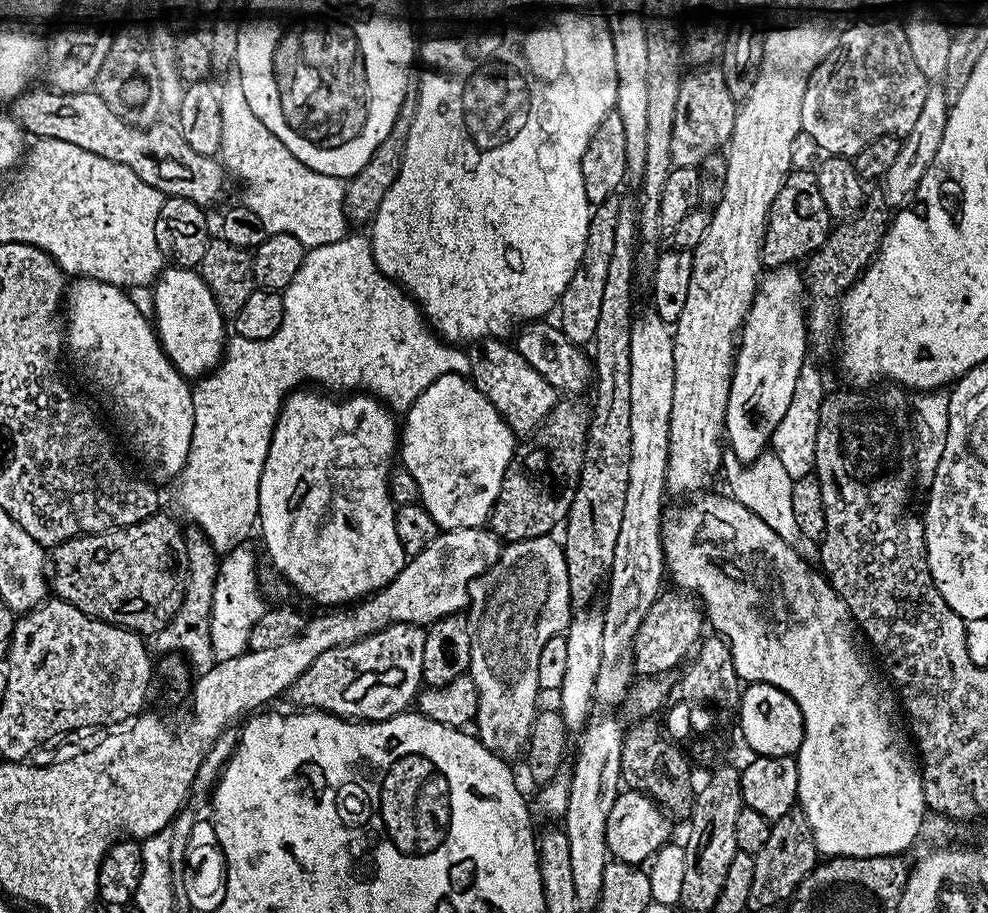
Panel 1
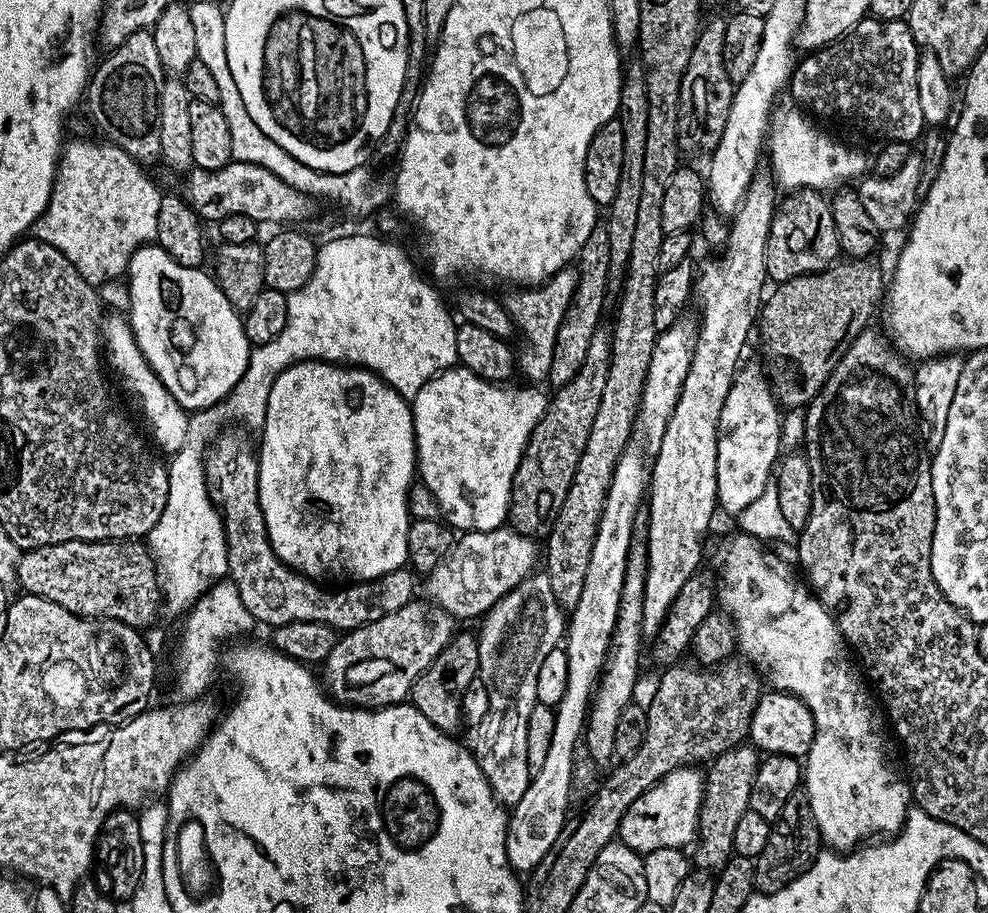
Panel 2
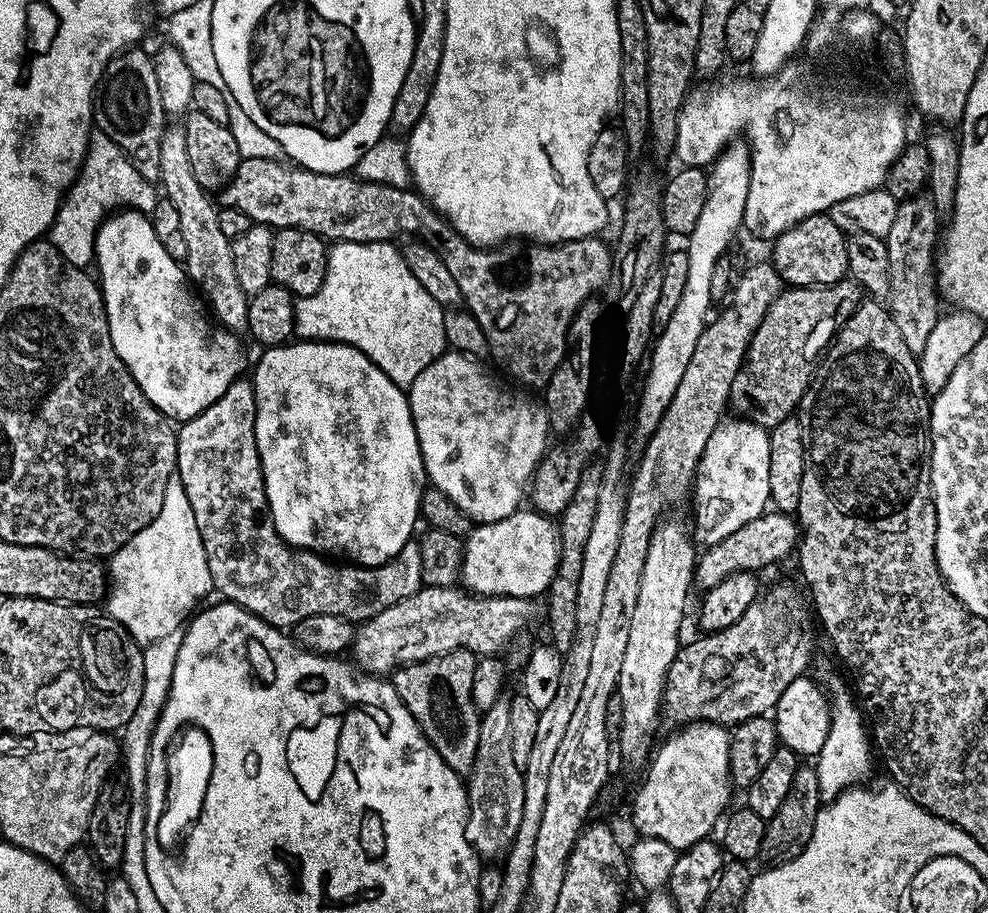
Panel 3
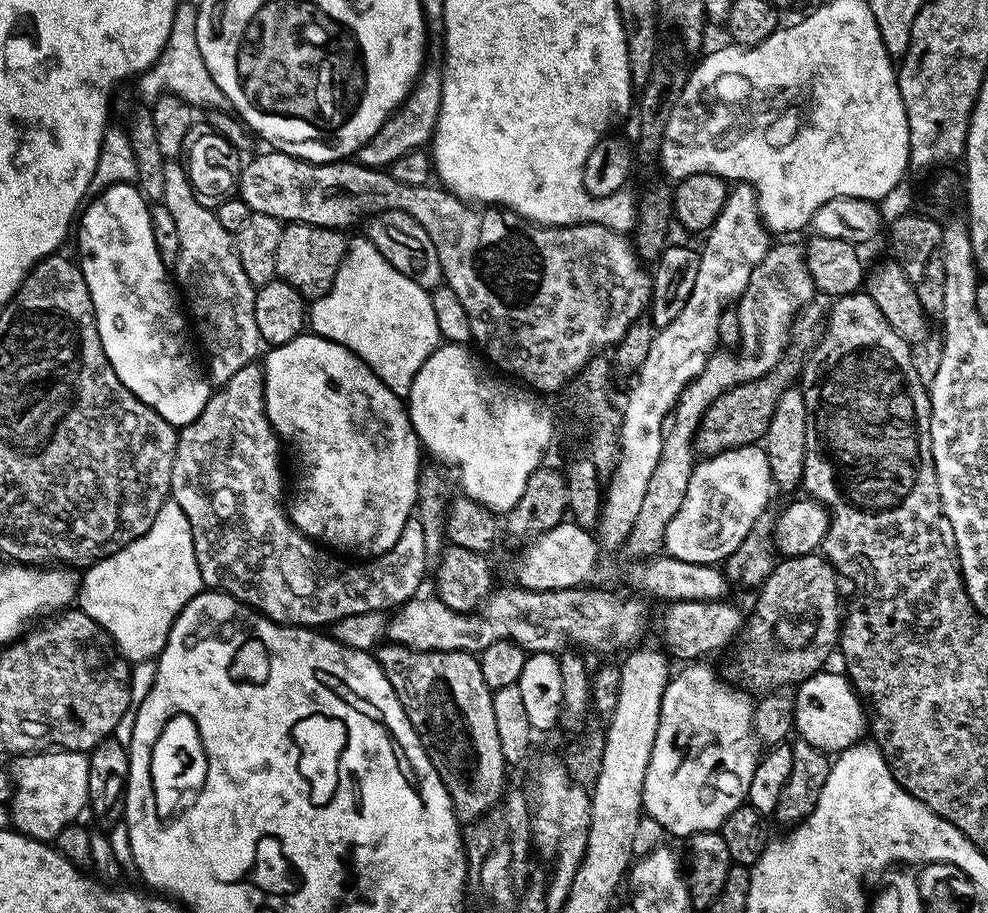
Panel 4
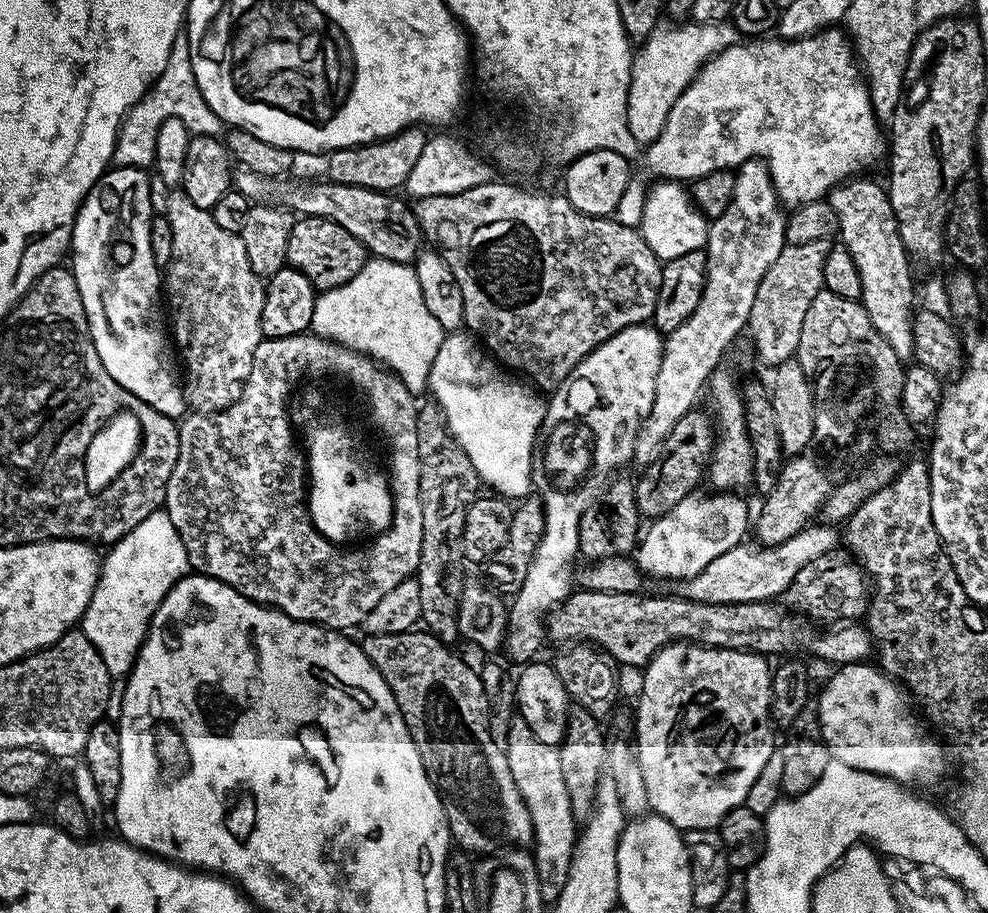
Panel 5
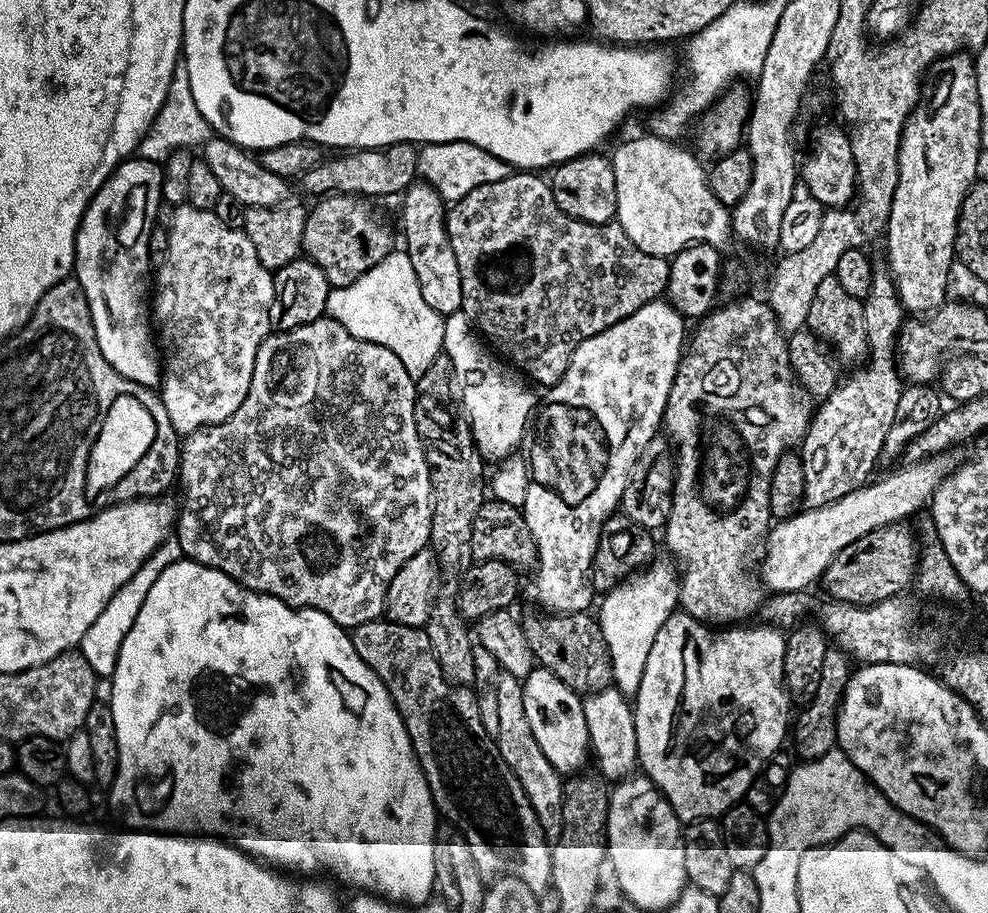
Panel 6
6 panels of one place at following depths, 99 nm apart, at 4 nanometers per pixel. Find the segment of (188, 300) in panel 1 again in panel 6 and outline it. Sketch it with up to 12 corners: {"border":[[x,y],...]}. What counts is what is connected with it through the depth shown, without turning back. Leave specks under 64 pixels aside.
{"border":[[117,166],[76,232],[102,358],[155,389],[148,239],[162,171]]}

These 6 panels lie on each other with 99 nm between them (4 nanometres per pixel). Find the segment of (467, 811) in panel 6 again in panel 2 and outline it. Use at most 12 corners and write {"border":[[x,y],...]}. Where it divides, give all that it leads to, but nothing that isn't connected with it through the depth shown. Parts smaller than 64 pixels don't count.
{"border":[[457,631],[414,682],[410,703],[459,733],[477,637]]}

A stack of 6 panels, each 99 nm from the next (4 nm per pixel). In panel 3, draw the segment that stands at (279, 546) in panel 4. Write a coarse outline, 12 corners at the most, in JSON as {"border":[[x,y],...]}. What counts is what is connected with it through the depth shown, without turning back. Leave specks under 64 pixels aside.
{"border":[[256,393],[176,434],[213,589],[281,630],[373,620],[422,586],[410,542],[373,568],[288,546]]}

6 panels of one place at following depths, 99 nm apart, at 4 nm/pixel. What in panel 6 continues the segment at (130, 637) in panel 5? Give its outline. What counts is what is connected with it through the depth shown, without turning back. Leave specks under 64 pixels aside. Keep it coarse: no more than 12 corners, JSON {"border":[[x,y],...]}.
{"border":[[180,541],[160,549],[106,602],[78,651],[97,677],[112,677],[130,626]]}

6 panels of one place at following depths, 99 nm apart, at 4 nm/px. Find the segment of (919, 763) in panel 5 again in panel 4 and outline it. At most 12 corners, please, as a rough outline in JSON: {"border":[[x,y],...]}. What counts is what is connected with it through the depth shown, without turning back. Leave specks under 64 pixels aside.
{"border":[[821,670],[795,689],[797,737],[829,754],[861,743],[852,681]]}

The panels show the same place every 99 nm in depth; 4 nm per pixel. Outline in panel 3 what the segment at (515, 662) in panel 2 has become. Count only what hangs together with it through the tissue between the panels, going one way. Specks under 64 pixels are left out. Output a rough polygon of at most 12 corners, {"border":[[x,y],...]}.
{"border":[[510,703],[480,718],[466,838],[485,861],[518,834],[524,773]]}

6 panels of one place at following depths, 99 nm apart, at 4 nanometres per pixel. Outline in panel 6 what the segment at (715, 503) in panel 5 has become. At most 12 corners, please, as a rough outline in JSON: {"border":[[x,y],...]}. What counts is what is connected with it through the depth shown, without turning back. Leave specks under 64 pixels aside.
{"border":[[671,563],[603,593],[612,684],[635,697],[662,622],[678,608]]}

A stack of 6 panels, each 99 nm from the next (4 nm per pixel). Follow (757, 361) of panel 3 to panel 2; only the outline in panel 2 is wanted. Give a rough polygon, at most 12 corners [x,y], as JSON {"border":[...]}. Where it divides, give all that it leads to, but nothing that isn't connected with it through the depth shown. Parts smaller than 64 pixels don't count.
{"border":[[872,258],[781,280],[758,317],[785,409],[806,406],[886,292]]}

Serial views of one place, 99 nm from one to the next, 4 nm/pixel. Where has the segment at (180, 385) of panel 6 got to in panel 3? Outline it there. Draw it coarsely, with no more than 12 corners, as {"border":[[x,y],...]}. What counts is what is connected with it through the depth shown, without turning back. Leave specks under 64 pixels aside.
{"border":[[183,127],[161,136],[159,187],[178,210],[187,279],[227,331],[248,327],[217,205]]}

